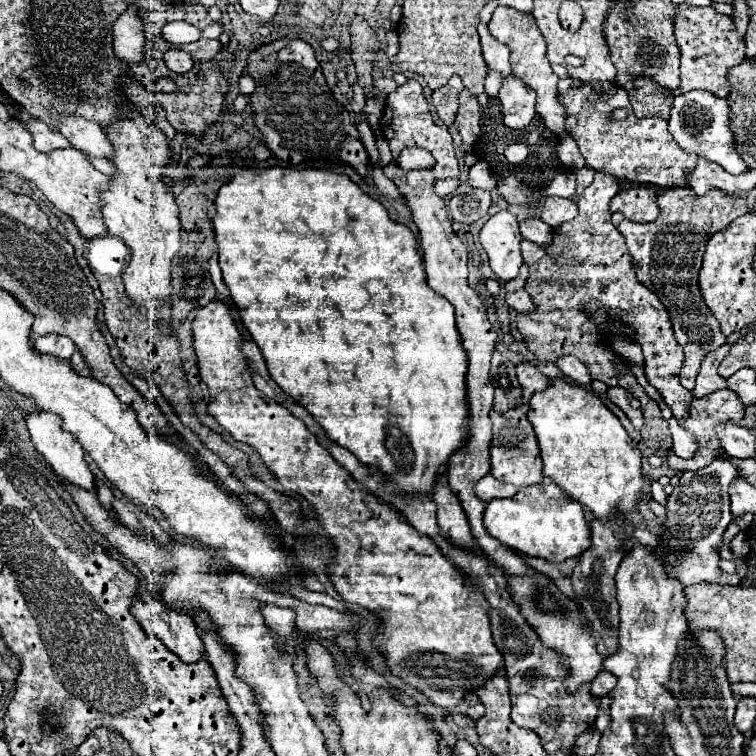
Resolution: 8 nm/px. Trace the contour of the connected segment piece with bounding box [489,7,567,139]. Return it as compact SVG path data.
M497 7L493 13L493 19L489 21L489 31L491 35L505 43L511 49L511 67L513 67L513 75L519 77L527 87L531 87L533 91L537 91L537 113L543 117L545 127L551 129L555 135L559 135L561 139L567 137L567 129L565 129L565 109L559 103L559 93L557 93L557 75L551 69L551 63L547 61L545 55L545 41L543 35L533 19L531 13L523 13L511 7Z

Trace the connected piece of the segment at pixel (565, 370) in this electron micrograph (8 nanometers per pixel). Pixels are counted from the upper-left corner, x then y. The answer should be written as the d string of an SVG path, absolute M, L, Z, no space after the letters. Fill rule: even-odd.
M561 355L557 357L555 365L559 367L559 371L573 383L577 385L589 385L591 383L591 377L589 377L589 371L587 367L573 355Z

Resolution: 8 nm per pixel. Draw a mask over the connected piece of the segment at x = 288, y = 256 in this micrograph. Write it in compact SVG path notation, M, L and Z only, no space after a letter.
M239 167L239 173L221 185L215 209L213 233L219 247L223 281L229 287L233 301L239 305L243 325L259 345L273 381L297 403L301 403L335 443L347 447L361 463L371 465L371 469L379 467L391 479L395 491L429 495L437 475L443 473L443 465L447 465L449 455L455 453L467 437L467 355L459 345L459 333L453 317L455 309L451 309L449 301L427 287L427 275L417 253L417 239L413 231L393 221L387 215L387 209L363 193L345 173L317 167L307 167L307 177L297 169L285 167Z

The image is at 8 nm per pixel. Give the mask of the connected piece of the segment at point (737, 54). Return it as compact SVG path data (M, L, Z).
M675 5L675 37L681 51L681 91L707 89L717 97L729 97L729 69L743 63L745 59L745 39L735 29L729 15L717 13L713 7L693 7Z

